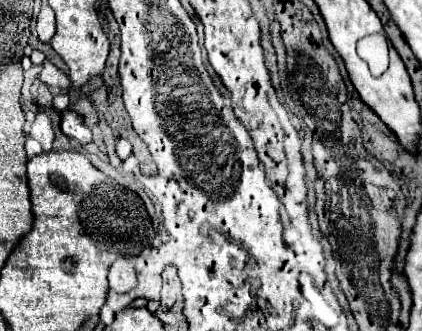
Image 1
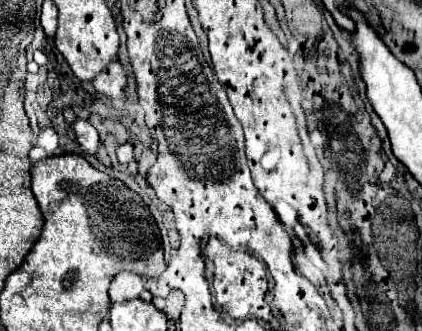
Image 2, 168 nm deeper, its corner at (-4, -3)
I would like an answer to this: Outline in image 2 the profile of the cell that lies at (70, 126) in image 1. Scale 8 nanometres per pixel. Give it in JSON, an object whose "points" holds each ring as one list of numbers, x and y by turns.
{"points":[[76,120,76,122,72,124,72,128,74,128,74,132,76,132,76,140,78,140,78,144,82,146,82,150,84,150,86,154,96,156,96,152,98,152,98,148,100,148,100,138,98,138,96,128,94,128,88,120]]}

